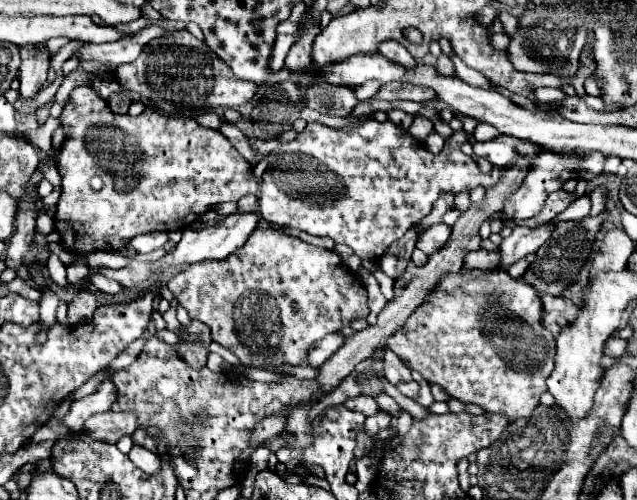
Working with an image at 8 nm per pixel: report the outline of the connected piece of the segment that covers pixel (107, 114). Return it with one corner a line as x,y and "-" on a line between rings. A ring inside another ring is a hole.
80,85
70,93
70,99
60,115
60,123
66,131
66,139
56,157
56,169
62,177
62,197
56,205
56,229
68,251
76,255
90,253
94,249
122,249
132,237
140,233
152,233
164,229
176,231
186,229
200,219
214,205
224,201
238,201
240,197
254,193
258,195
258,183
250,181
248,161
232,147
232,143
216,129
206,129
190,117
168,116
154,106
146,107
142,115
114,115
108,103
88,85
-
94,127
116,127
132,137
134,147
128,155
88,151
86,131
-
100,175
104,177
104,191
92,191
88,181

